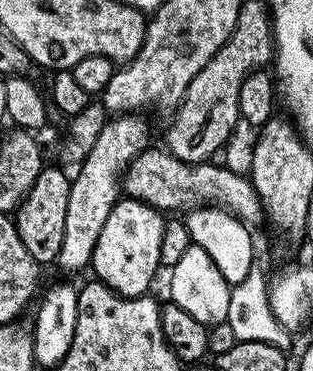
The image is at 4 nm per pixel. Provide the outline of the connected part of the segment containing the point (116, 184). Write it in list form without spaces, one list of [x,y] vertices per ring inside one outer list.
[[[141,113],[124,114],[111,117],[104,124],[104,132],[96,136],[96,144],[92,144],[92,152],[82,161],[81,166],[77,167],[70,183],[68,192],[68,213],[64,216],[64,240],[60,244],[60,252],[56,259],[56,266],[62,270],[82,270],[90,266],[90,257],[96,248],[96,240],[100,240],[100,231],[104,228],[112,208],[120,201],[120,183],[122,175],[125,174],[132,160],[140,156],[151,145],[150,126],[145,122]]]

